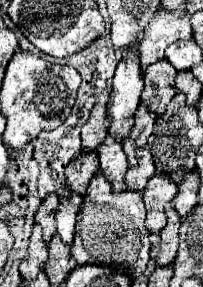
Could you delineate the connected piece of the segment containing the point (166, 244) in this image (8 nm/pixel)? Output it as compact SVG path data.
M167 204L165 214L167 214L167 226L159 234L161 236L161 248L157 254L157 266L169 266L169 264L173 264L173 260L177 256L177 242L179 242L177 234L179 234L181 220L179 220L173 204Z

